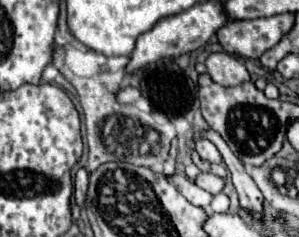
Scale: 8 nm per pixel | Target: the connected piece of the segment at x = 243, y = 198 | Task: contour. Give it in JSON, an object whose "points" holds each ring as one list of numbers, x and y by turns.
{"points":[[212,129,206,131,206,133,200,133,200,135,208,137,220,149,220,153,224,157,224,163,226,163,226,167,232,173,232,183,234,183,234,187,238,191,240,207,246,209,254,219,262,221,264,219,264,207,262,207,264,205,264,197,262,197,262,191,256,187,256,183,252,181,252,177,246,173,246,169,240,163,240,159,228,149,228,145,224,143,224,139,218,133,214,133]]}

